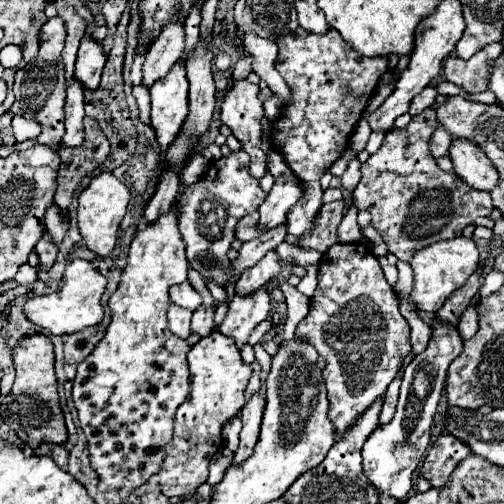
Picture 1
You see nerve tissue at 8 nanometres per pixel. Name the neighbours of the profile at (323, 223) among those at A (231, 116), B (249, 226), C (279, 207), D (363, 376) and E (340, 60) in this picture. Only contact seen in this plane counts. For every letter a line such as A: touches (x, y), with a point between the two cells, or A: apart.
A: apart
B: apart
C: apart
D: touches (329, 248)
E: touches (313, 222)

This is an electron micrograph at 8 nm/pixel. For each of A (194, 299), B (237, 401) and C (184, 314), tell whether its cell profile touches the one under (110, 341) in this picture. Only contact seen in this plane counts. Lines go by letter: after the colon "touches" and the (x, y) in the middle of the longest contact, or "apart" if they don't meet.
A: touches (171, 286)
B: touches (177, 410)
C: touches (169, 326)

